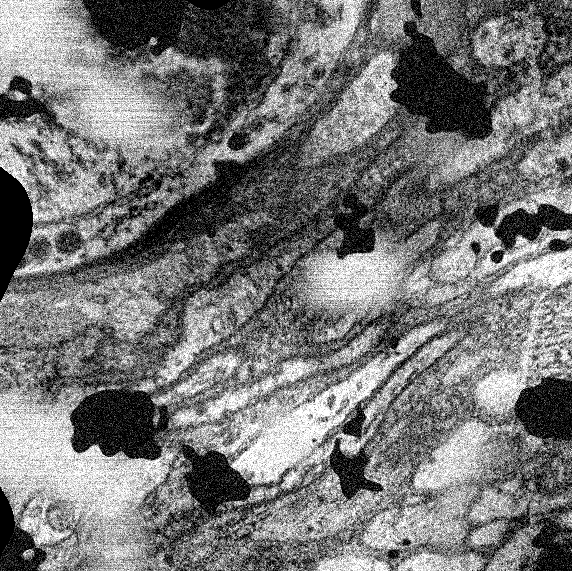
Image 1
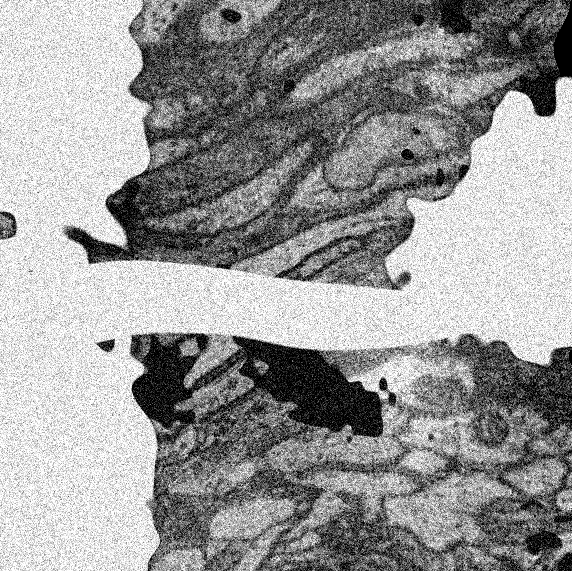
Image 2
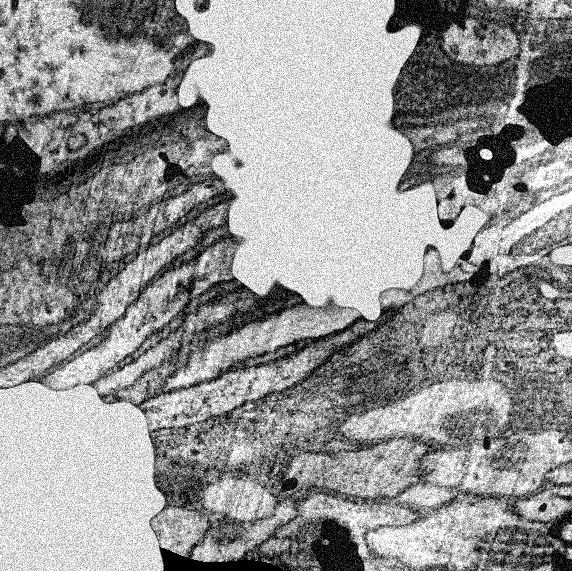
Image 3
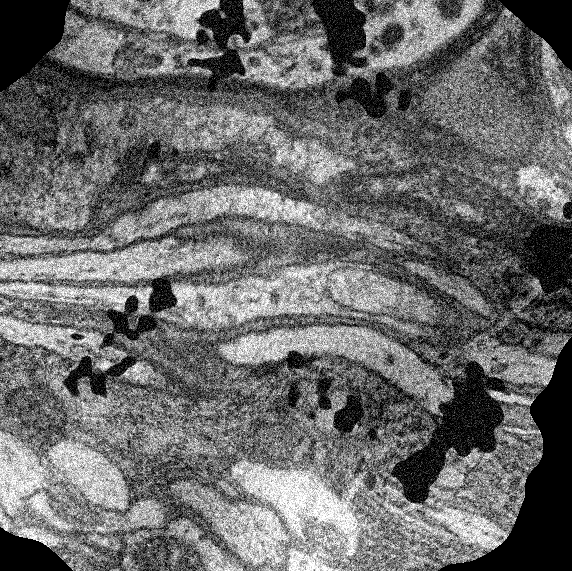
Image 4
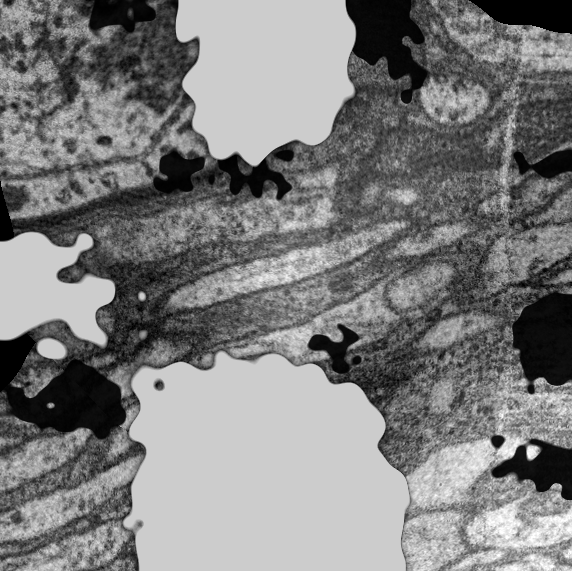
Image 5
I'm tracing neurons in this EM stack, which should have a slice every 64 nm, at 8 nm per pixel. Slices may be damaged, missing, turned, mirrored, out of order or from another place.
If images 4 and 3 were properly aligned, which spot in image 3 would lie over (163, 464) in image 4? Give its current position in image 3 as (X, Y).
(282, 459)

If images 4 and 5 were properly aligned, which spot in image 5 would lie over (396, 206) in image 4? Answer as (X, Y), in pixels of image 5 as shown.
(382, 190)

